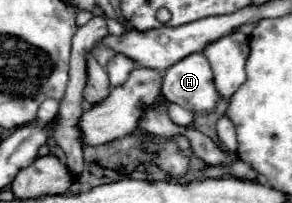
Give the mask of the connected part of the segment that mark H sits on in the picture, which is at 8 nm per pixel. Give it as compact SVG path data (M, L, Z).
M192 53L164 71L162 95L168 103L178 103L196 115L214 113L220 99L210 63L202 53Z

